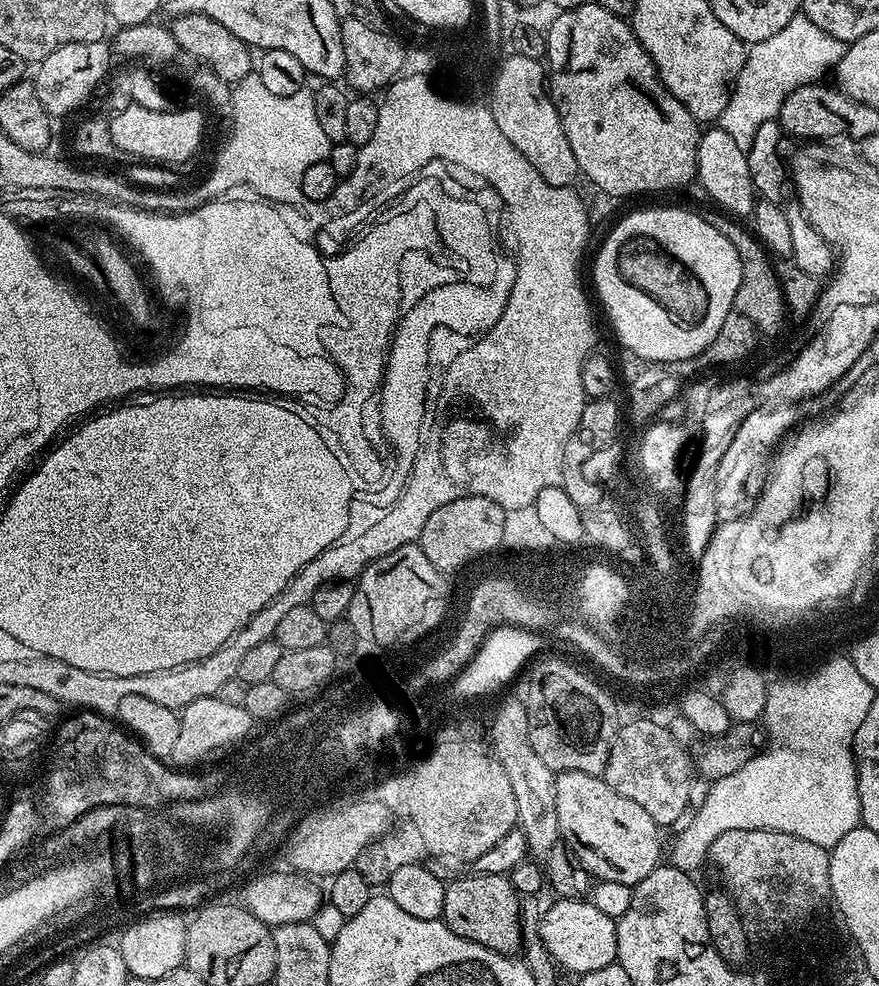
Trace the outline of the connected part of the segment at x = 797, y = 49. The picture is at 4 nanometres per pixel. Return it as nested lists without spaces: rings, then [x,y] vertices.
[[[802,14],[790,18],[778,34],[748,48],[746,62],[732,86],[732,96],[720,115],[719,128],[726,130],[738,146],[747,149],[754,142],[754,134],[758,134],[758,126],[767,120],[777,119],[782,106],[789,98],[795,97],[799,88],[823,81],[824,75],[835,69],[845,47],[845,41],[834,38],[834,34],[826,34],[826,30],[814,26],[810,18]]]

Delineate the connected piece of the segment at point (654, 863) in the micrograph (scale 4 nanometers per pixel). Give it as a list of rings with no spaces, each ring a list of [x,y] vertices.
[[[558,772],[556,773],[556,781],[554,782],[554,810],[558,814],[558,826],[560,827],[560,835],[563,843],[575,852],[576,857],[582,862],[582,866],[586,866],[586,870],[596,880],[605,880],[606,882],[626,882],[630,885],[636,885],[642,882],[642,878],[646,878],[646,874],[650,874],[661,863],[660,860],[660,832],[661,825],[654,822],[654,818],[650,818],[650,814],[646,814],[646,810],[642,810],[642,806],[637,806],[630,798],[625,798],[623,794],[618,794],[618,790],[614,790],[606,781],[603,775],[591,776],[590,774],[582,774],[581,772]]]

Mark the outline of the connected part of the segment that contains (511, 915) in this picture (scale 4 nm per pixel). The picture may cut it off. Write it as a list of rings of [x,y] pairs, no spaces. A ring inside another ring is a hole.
[[[467,874],[461,880],[449,883],[446,887],[444,903],[444,925],[454,934],[470,942],[478,942],[490,950],[504,956],[519,953],[520,948],[520,904],[522,898],[514,890],[507,875]]]

